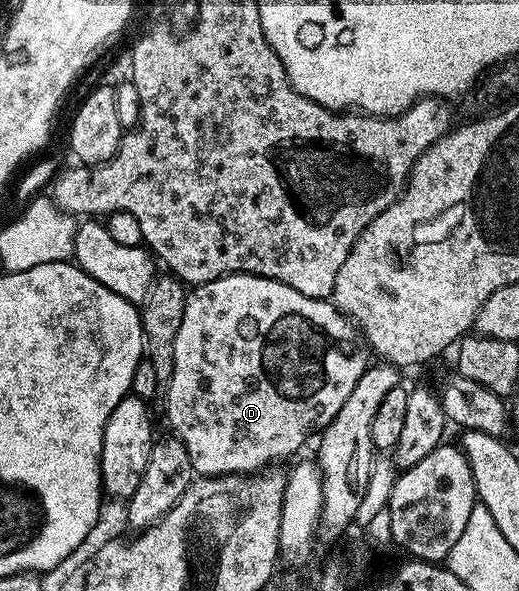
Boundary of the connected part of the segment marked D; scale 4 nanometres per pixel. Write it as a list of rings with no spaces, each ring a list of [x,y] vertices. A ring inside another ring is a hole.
[[[251,273],[224,275],[203,285],[195,285],[189,290],[184,307],[184,319],[180,319],[180,331],[176,331],[172,379],[164,385],[166,421],[174,428],[171,429],[173,436],[177,437],[180,443],[184,443],[184,451],[188,451],[188,459],[195,474],[203,477],[219,477],[225,473],[256,473],[259,469],[282,463],[285,457],[292,456],[310,436],[313,438],[330,425],[332,419],[336,419],[340,407],[344,407],[348,395],[352,395],[352,387],[356,387],[360,375],[364,375],[364,371],[368,368],[366,357],[368,358],[368,346],[357,325],[349,317],[345,317],[329,300],[300,295],[300,291],[292,291],[292,287],[260,275]]]

